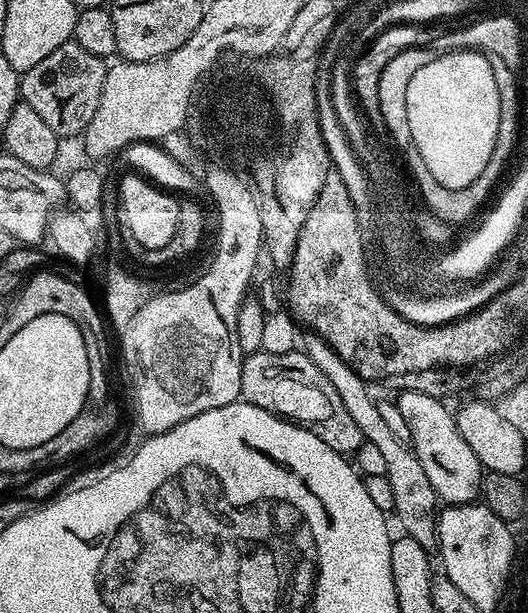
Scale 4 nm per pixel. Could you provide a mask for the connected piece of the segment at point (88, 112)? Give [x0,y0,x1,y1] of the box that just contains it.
[21,41,109,137]

